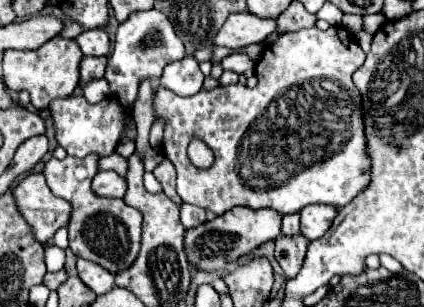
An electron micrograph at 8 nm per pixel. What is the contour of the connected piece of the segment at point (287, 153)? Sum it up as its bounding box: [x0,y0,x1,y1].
[154,26,370,216]

